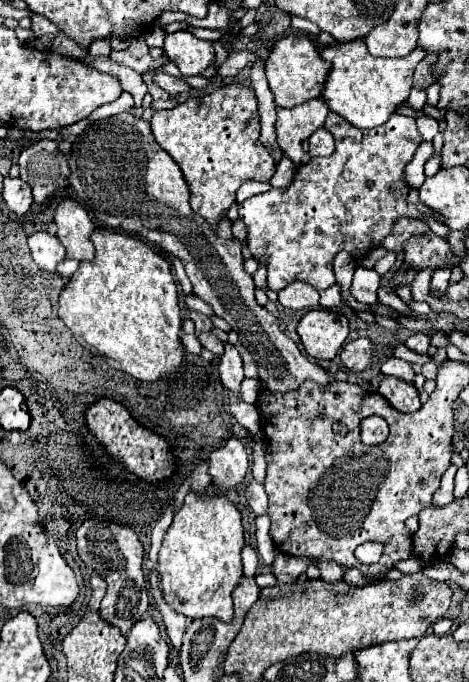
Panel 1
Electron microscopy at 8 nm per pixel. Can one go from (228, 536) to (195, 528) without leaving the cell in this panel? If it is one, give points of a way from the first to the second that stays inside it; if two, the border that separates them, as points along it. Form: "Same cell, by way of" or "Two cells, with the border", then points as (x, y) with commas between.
Same cell, by way of (228, 535)

